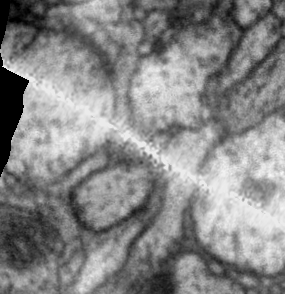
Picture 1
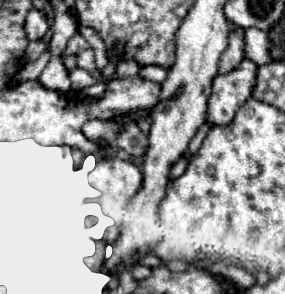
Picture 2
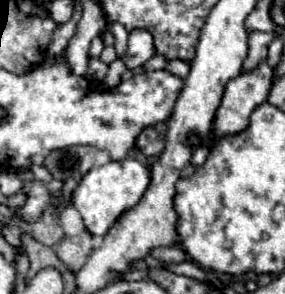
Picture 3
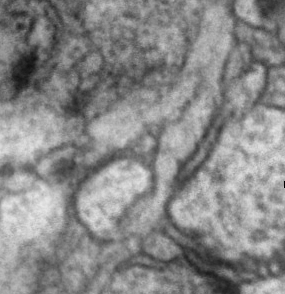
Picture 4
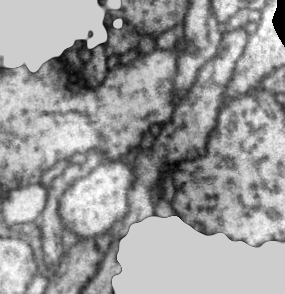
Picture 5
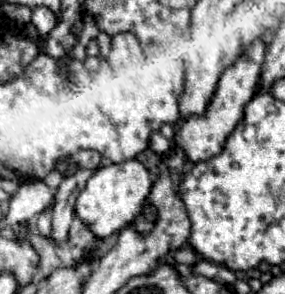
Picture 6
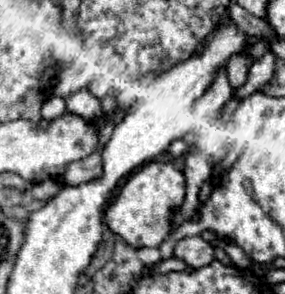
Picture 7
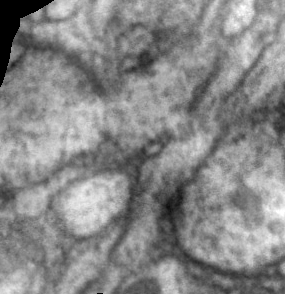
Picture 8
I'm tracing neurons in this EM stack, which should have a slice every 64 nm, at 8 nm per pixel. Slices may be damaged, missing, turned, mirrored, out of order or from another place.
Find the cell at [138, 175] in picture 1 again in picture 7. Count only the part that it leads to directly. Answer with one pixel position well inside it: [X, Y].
[144, 214]

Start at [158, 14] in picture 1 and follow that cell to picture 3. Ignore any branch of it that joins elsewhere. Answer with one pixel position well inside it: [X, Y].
[141, 47]

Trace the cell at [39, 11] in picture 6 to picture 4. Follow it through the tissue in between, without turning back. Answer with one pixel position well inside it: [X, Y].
[43, 35]

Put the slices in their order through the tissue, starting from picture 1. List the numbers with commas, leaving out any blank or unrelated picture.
1, 8, 5, 6, 3, 2, 4, 7

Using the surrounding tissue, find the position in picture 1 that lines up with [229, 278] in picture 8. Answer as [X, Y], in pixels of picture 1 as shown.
[247, 277]

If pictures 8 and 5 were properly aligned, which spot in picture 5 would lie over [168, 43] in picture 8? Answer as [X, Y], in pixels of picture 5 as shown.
[154, 36]

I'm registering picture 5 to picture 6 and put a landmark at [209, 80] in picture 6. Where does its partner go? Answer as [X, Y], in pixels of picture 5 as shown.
[192, 76]

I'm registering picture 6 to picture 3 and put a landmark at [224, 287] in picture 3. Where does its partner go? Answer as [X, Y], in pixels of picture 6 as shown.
[236, 280]

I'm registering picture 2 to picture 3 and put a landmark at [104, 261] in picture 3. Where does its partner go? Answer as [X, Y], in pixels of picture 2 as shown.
[116, 267]

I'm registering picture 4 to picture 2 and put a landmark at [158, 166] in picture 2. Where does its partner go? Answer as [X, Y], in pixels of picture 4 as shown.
[166, 168]

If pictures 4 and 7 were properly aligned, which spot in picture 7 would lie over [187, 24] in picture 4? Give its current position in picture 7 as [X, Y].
[191, 18]

